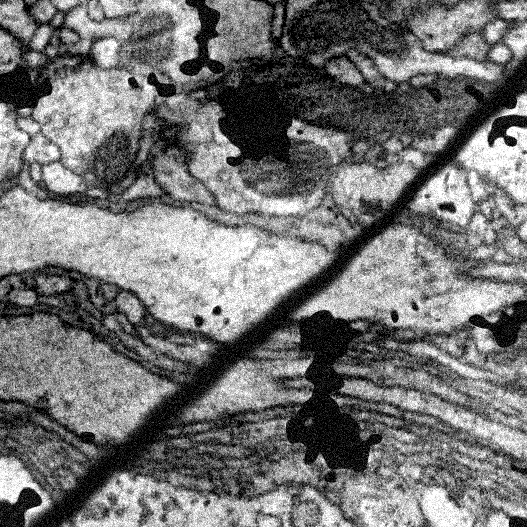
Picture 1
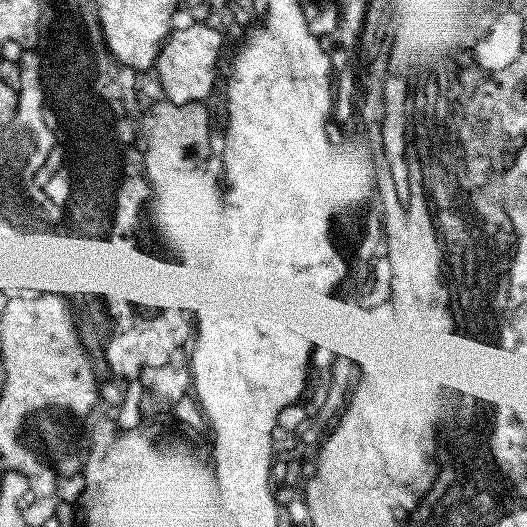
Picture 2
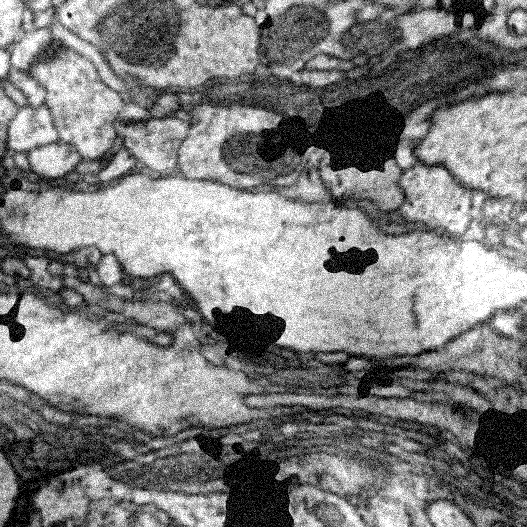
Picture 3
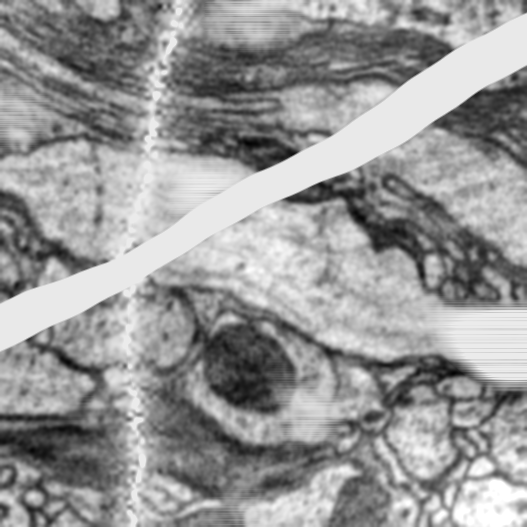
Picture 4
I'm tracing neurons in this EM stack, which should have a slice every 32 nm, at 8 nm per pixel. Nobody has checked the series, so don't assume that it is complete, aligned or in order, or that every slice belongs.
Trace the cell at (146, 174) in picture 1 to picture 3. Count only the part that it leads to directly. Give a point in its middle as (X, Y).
(121, 165)

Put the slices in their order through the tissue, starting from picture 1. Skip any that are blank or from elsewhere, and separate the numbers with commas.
1, 2, 4, 3

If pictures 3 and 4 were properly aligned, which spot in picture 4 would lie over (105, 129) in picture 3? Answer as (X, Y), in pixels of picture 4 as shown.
(404, 410)

